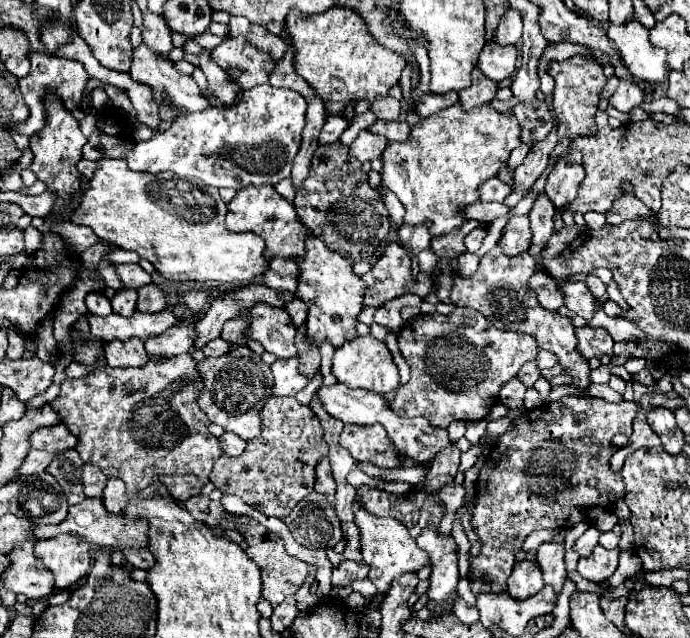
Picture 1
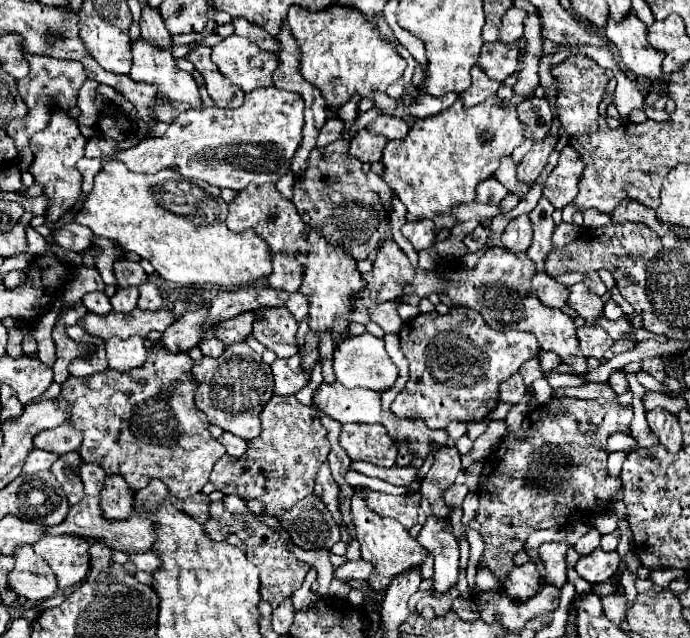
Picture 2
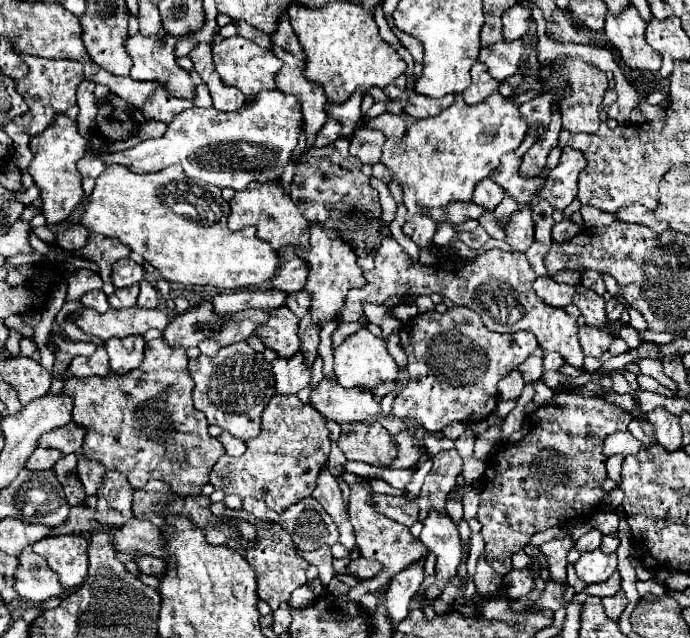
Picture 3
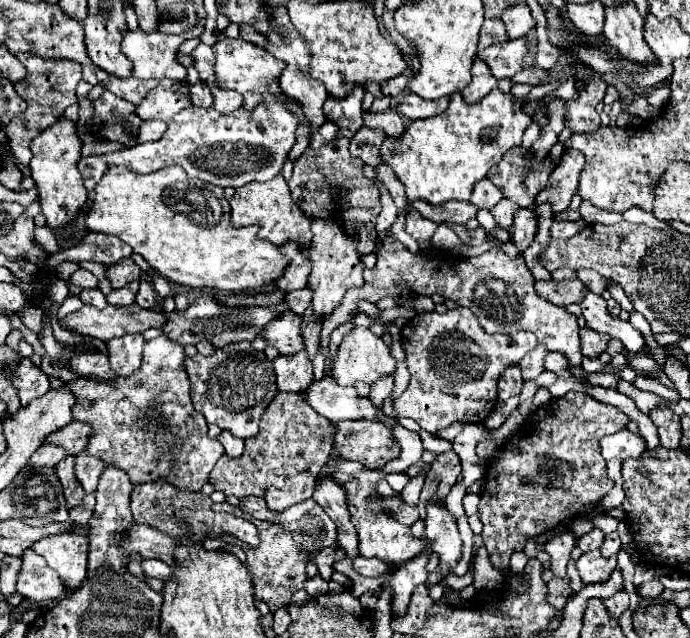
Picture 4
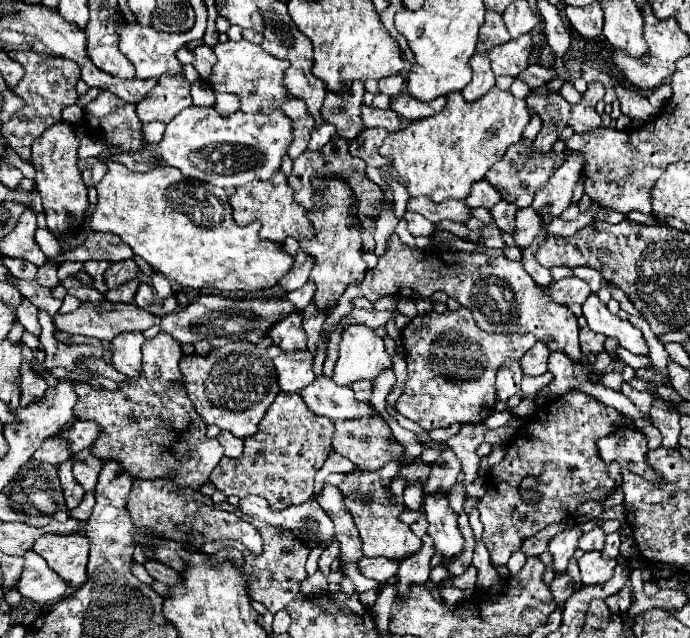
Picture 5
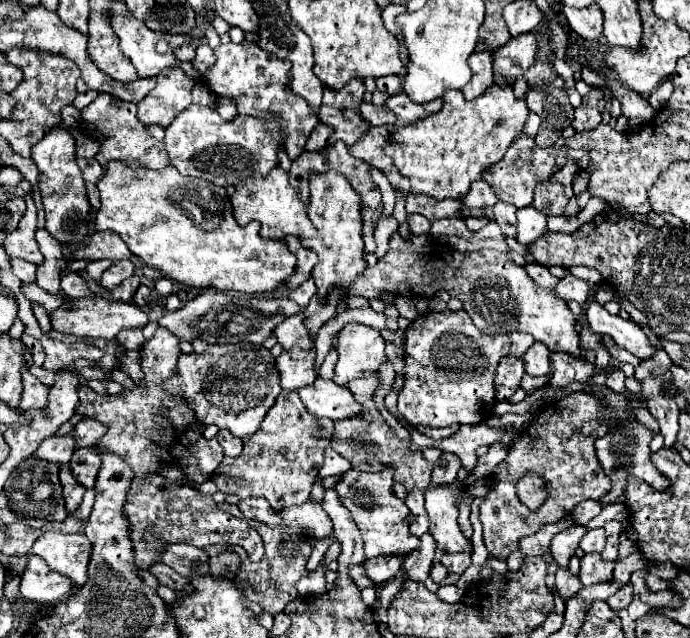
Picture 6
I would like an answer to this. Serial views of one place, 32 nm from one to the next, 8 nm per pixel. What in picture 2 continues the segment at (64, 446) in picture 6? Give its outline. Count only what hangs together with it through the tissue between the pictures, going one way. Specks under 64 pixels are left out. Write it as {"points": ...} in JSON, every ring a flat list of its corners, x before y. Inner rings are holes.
{"points":[[32,450,24,462,22,472,24,474,36,474,40,470,48,470,50,464,58,458,58,454,54,452,46,452,46,450]]}

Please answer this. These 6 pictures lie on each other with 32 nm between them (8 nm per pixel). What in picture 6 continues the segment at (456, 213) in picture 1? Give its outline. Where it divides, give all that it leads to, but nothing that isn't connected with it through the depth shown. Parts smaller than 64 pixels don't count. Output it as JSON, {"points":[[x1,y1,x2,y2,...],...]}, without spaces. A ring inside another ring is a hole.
{"points":[[492,86,488,92,484,92,484,96,478,96,478,100,470,100,470,102,464,100,462,92,448,92,448,96,444,96,444,106,440,112,392,132,388,142,384,144,384,154,390,156,396,168,400,170,400,174,410,180,412,194,426,194,434,200,462,198,468,194,470,184,482,178,488,166,502,160,506,148,522,134,528,114,530,110,524,98,516,98,510,86,508,88]]}

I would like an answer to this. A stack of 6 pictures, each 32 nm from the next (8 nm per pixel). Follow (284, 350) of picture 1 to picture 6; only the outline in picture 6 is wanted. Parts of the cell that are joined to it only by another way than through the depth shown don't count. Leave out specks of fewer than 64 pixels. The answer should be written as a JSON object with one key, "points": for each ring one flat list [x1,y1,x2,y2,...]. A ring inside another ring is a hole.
{"points":[[294,314,288,316,288,320,284,320,280,326,274,328,272,336,276,338,276,342,284,348,284,350,292,350,292,348,312,348,312,340,302,324,304,314]]}

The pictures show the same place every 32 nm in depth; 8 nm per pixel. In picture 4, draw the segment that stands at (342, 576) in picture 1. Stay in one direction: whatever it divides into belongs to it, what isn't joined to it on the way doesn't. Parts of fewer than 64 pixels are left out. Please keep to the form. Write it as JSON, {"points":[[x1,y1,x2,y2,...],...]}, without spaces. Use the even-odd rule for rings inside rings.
{"points":[[358,556,356,560,352,560,352,568,368,578,376,578,380,574,386,574,386,564,382,564,382,560,370,560,364,556]]}

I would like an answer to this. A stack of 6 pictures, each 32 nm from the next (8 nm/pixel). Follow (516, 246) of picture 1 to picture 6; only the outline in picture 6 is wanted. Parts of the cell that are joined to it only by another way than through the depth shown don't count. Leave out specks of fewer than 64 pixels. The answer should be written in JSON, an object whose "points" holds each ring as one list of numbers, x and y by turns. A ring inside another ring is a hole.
{"points":[[526,206,520,208,516,216,518,216,518,234,516,234,518,244,528,246,532,240,540,238,546,232,546,216,540,210]]}

